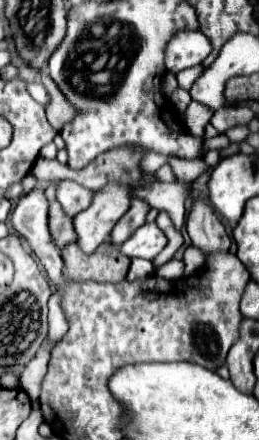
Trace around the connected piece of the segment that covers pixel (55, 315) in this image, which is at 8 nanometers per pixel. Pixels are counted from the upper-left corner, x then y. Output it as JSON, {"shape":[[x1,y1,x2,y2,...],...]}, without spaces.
{"shape":[[54,293,50,297,48,307,50,307,50,313,48,313,48,337,46,339,56,343,68,331,68,323,66,323,66,317,62,313,62,307,60,307,60,295,58,293]]}

